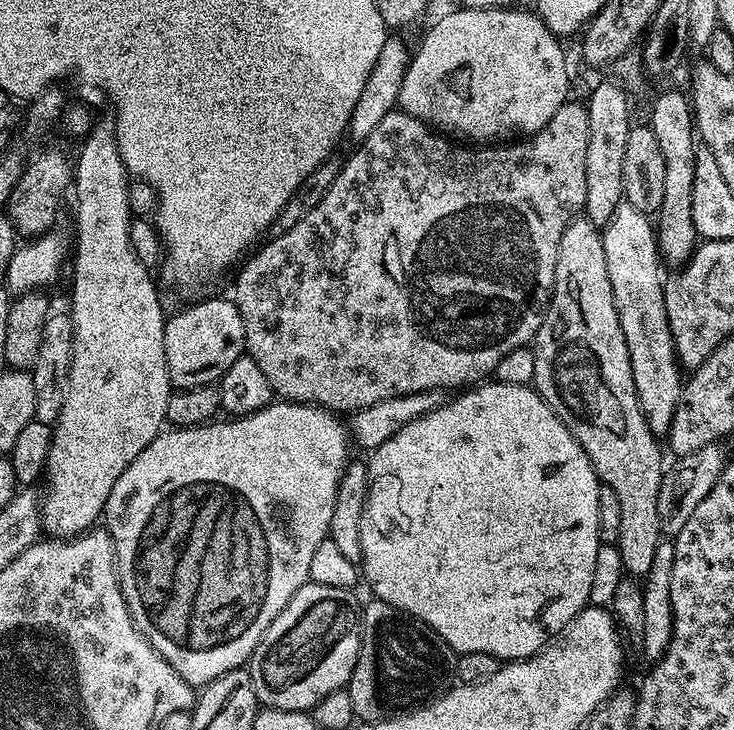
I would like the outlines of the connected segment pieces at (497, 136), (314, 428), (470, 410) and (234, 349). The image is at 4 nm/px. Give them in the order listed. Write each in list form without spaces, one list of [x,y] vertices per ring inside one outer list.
[[[460,8],[457,12],[448,12],[441,20],[433,22],[432,29],[421,38],[417,48],[415,45],[412,60],[406,70],[406,78],[402,78],[399,107],[421,120],[423,124],[427,124],[429,128],[460,142],[468,141],[480,146],[492,146],[497,142],[515,142],[521,138],[534,136],[543,130],[546,122],[550,122],[550,118],[554,118],[558,106],[562,106],[569,99],[568,64],[564,61],[564,52],[560,49],[559,43],[561,44],[561,41],[556,33],[551,32],[531,10],[523,12],[520,8]]]
[[[273,402],[269,404],[267,408],[263,408],[257,412],[251,412],[249,416],[228,418],[225,419],[225,421],[225,424],[209,422],[201,424],[199,428],[172,428],[171,430],[161,431],[160,435],[154,438],[154,442],[150,442],[150,446],[146,446],[146,450],[142,450],[142,454],[138,454],[138,458],[134,458],[134,462],[130,462],[130,466],[126,466],[126,470],[122,470],[122,478],[118,478],[118,482],[114,482],[114,490],[110,490],[110,498],[104,503],[104,510],[102,513],[103,527],[107,528],[108,533],[112,535],[112,541],[116,547],[116,573],[120,579],[120,589],[124,595],[126,606],[130,610],[130,618],[134,622],[134,626],[150,642],[150,646],[154,646],[154,650],[158,650],[158,654],[160,654],[170,666],[174,666],[174,670],[178,670],[180,677],[193,686],[209,684],[210,681],[217,680],[222,674],[226,674],[230,670],[247,665],[248,661],[252,658],[252,651],[258,646],[258,642],[262,638],[262,634],[270,626],[270,622],[274,622],[274,618],[278,618],[278,614],[286,606],[286,602],[290,602],[292,595],[294,595],[303,584],[309,583],[310,558],[314,554],[314,549],[318,547],[318,542],[328,539],[328,527],[330,526],[330,518],[334,512],[334,498],[338,494],[338,486],[340,485],[342,474],[344,473],[344,466],[349,463],[350,460],[350,456],[348,456],[350,433],[347,427],[342,423],[341,417],[327,408],[318,408],[315,404]]]
[[[484,382],[453,396],[456,396],[453,400],[451,397],[434,411],[402,426],[398,434],[375,448],[371,453],[372,460],[367,461],[368,497],[364,500],[360,523],[362,580],[372,587],[371,595],[375,599],[433,628],[457,654],[494,654],[501,662],[525,660],[527,656],[539,652],[588,604],[590,581],[594,579],[594,557],[598,555],[602,543],[598,522],[598,494],[602,485],[580,443],[572,437],[568,427],[560,421],[558,414],[554,414],[535,387]]]
[[[216,296],[213,300],[200,300],[197,304],[192,304],[189,308],[184,308],[181,312],[176,312],[167,317],[164,321],[164,349],[166,350],[166,366],[170,374],[170,382],[173,389],[179,390],[182,388],[197,388],[198,386],[206,386],[207,384],[216,384],[226,374],[226,370],[230,370],[230,366],[234,366],[234,362],[238,357],[245,355],[244,339],[246,338],[246,330],[242,326],[242,314],[238,314],[238,306],[235,299],[228,298],[223,300],[222,297]]]

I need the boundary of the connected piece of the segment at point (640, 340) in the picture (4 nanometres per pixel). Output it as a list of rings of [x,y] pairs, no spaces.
[[[621,202],[614,210],[611,220],[603,225],[602,250],[606,250],[606,274],[610,274],[610,290],[614,294],[614,306],[618,310],[618,322],[622,326],[622,334],[626,338],[640,408],[644,412],[652,433],[658,438],[667,437],[670,422],[674,418],[676,403],[680,397],[682,365],[676,358],[674,342],[668,325],[666,302],[664,301],[665,277],[660,276],[662,261],[656,247],[656,229],[649,213],[638,210],[627,202]]]

